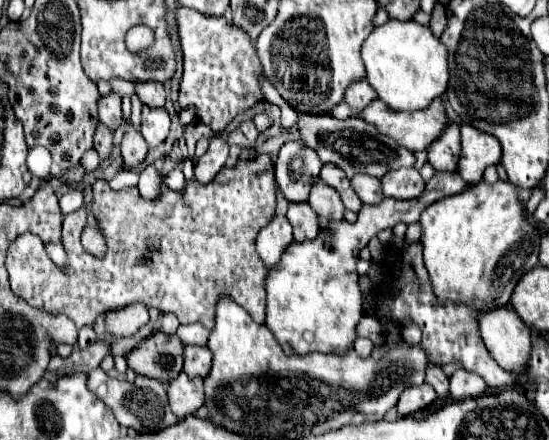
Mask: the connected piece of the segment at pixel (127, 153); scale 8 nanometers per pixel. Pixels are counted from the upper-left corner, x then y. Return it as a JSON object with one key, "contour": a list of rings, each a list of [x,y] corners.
{"contour":[[[123,119],[123,125],[127,127],[127,133],[125,133],[123,141],[121,141],[121,157],[123,157],[123,165],[127,169],[133,169],[133,167],[137,167],[137,165],[141,165],[145,161],[149,147],[143,141],[141,133],[135,131],[133,125],[127,119]]]}

